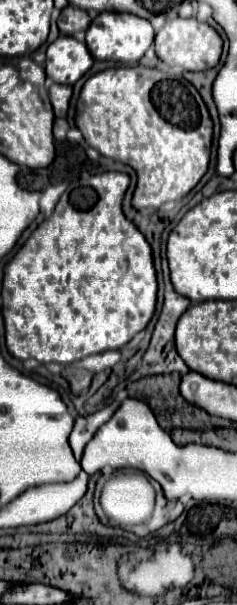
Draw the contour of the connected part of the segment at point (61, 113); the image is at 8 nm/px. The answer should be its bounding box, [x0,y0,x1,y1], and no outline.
[50,85,72,117]

